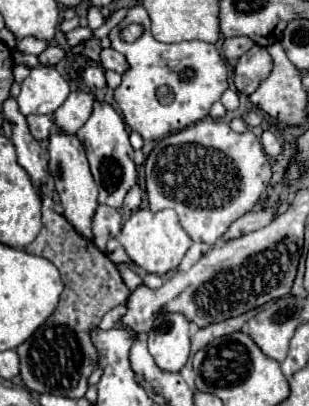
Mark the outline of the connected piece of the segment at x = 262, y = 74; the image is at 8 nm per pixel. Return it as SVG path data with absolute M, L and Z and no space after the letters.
M253 45L235 65L235 87L243 95L251 95L273 69L273 59L265 47Z

